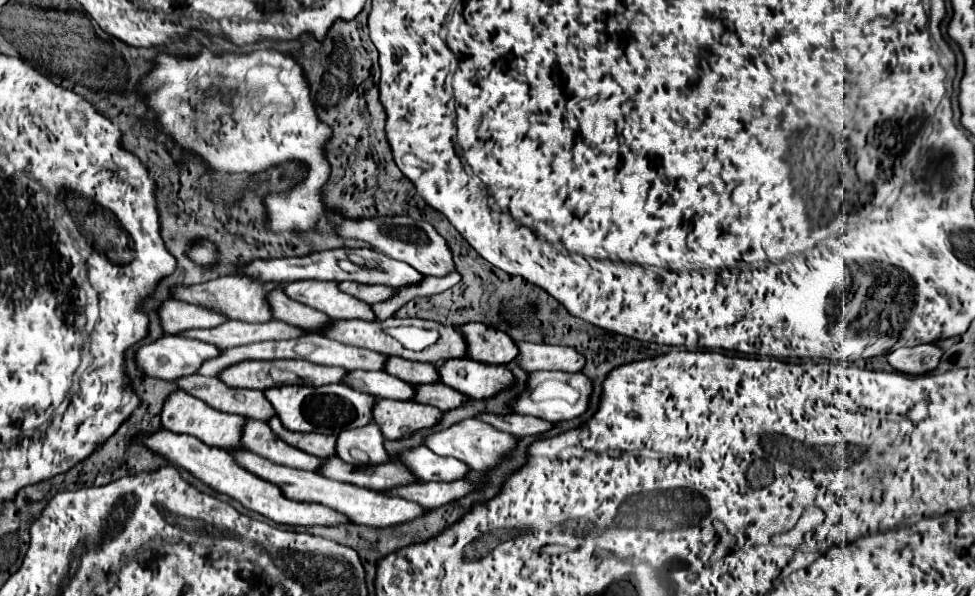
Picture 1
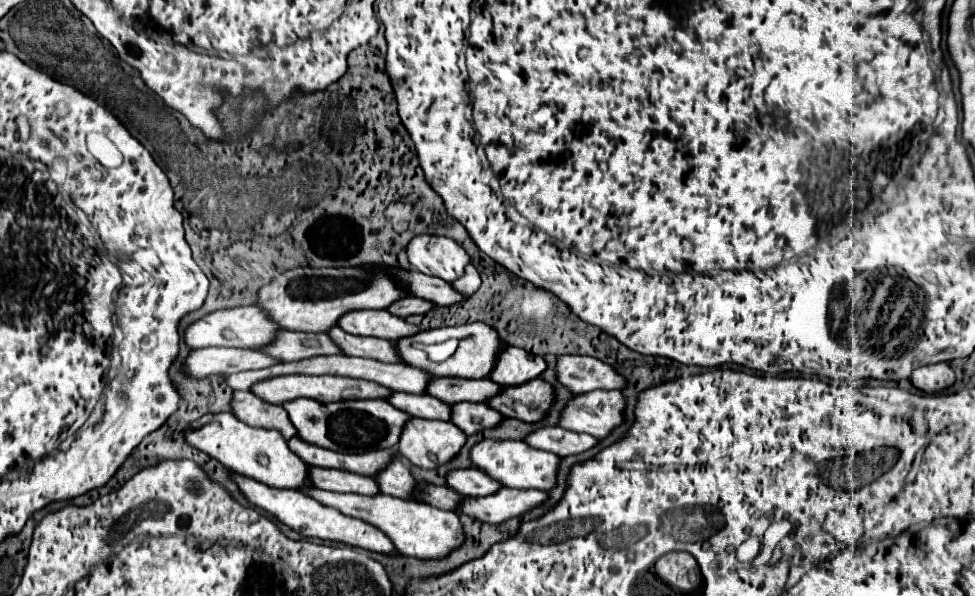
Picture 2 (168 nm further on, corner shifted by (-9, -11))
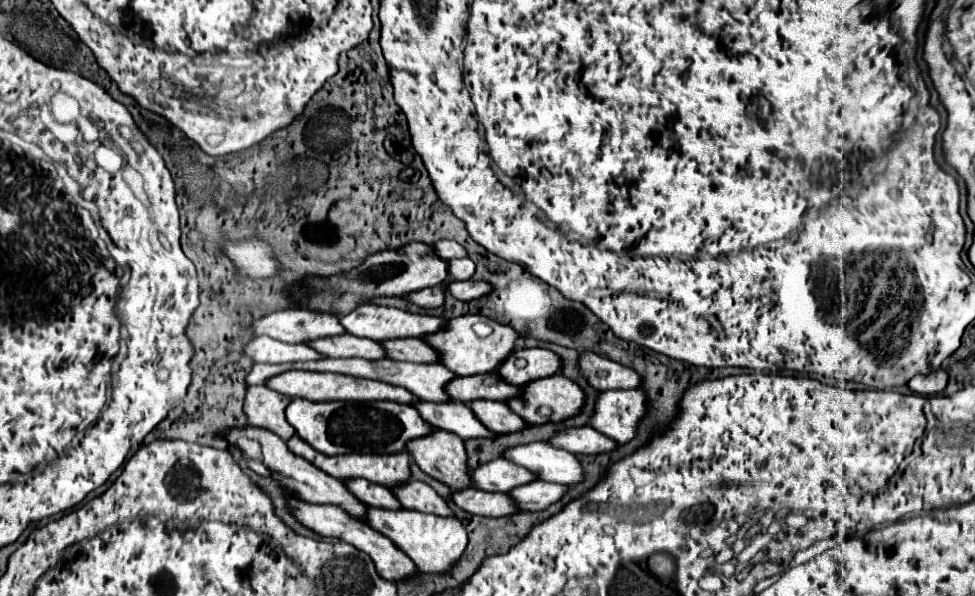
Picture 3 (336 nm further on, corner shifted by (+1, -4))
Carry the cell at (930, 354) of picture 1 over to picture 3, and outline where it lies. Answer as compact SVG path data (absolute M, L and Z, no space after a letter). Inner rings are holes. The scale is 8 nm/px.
M937 369L929 375L917 375L913 377L909 383L909 389L917 395L925 395L925 397L931 397L931 395L937 395L945 389L947 385L947 373L943 369Z

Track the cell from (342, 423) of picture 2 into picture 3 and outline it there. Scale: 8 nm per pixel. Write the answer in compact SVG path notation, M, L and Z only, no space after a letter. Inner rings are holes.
M293 399L285 409L285 413L287 421L295 427L297 435L313 449L325 455L341 455L341 453L393 455L407 451L407 441L433 433L433 427L421 419L417 409L413 409L411 405L391 401L313 403L307 399Z

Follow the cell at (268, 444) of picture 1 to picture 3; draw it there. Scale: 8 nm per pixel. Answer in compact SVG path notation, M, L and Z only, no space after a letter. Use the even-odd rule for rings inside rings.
M365 479L359 481L347 481L345 483L349 487L349 491L357 497L361 497L361 501L365 501L369 507L379 507L379 509L403 509L401 503L397 501L397 497L389 491L383 489L379 485L373 485Z

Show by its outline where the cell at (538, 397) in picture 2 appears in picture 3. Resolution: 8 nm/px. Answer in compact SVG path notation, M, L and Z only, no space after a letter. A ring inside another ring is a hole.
M553 375L543 381L533 381L525 385L523 395L509 401L509 407L531 425L545 425L545 423L559 423L577 417L583 409L583 403L585 403L585 393L575 381L567 379L565 375Z

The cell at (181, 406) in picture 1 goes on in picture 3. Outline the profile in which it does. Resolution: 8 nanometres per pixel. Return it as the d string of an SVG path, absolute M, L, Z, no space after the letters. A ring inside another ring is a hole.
M245 427L245 429L231 429L227 431L227 439L229 443L237 441L237 435L249 437L249 439L257 439L261 443L261 461L253 461L251 459L251 469L257 475L271 475L277 481L281 481L287 489L293 489L293 493L297 493L301 499L309 501L309 503L319 503L319 505L337 505L341 507L347 515L351 515L353 519L359 519L363 523L367 523L367 505L361 503L353 493L349 493L349 489L345 487L343 481L337 481L333 477L329 477L327 473L323 473L321 469L317 469L315 465L307 463L305 459L289 453L289 447L285 441L281 441L275 433L269 433L267 429L259 429L259 427Z

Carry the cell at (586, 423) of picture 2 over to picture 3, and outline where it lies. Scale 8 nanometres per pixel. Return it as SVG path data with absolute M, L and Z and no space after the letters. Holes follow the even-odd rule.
M639 389L605 391L595 403L593 429L625 445L637 435L637 427L647 413L649 397Z

